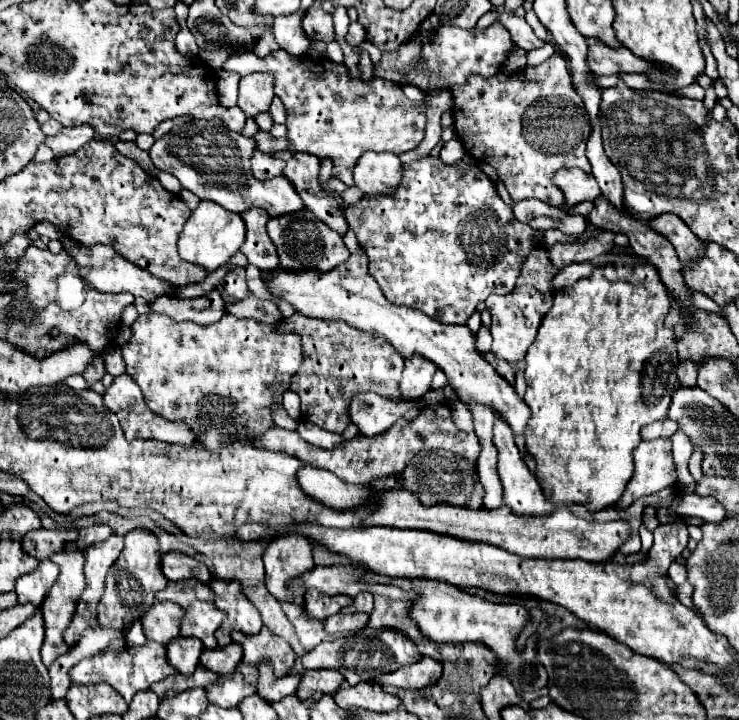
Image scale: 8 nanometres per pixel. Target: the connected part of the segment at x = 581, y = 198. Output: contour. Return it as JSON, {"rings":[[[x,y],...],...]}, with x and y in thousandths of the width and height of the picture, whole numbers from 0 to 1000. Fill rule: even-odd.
{"rings":[[[762,233],[748,244],[748,253],[765,267],[765,278],[770,286],[805,278],[813,272],[808,250],[802,250],[800,242],[786,239],[783,233]]]}

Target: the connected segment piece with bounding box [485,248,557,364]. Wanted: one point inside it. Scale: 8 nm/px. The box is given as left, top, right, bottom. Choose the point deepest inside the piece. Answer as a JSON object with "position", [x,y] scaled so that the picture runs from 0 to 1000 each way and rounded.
{"position":[697,442]}

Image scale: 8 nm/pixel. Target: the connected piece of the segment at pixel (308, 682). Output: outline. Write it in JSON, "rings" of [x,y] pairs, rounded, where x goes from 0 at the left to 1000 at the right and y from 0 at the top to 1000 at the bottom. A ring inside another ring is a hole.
{"rings":[[[418,931],[418,933],[410,933],[410,942],[407,942],[407,950],[405,950],[405,958],[402,958],[402,969],[415,972],[426,961],[448,967],[461,956],[464,944],[467,942],[456,931]]]}

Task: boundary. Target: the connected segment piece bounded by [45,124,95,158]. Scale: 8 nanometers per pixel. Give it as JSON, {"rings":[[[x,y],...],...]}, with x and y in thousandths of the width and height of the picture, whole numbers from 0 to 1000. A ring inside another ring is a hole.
{"rings":[[[112,172],[104,178],[85,178],[83,186],[64,192],[61,200],[72,208],[74,219],[83,219],[83,217],[96,217],[99,211],[104,211],[104,206],[112,206],[126,192],[129,192],[126,178],[120,178],[120,172]]]}

